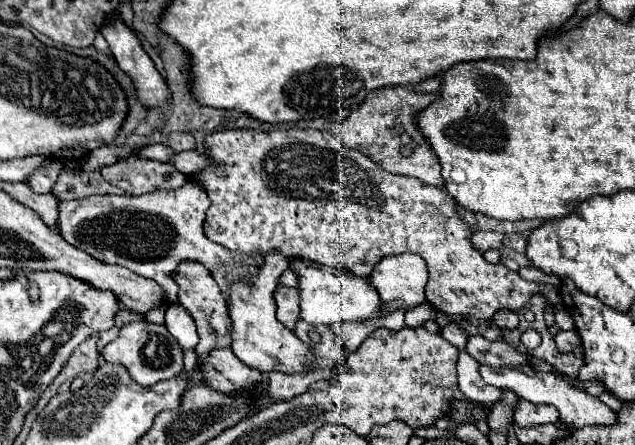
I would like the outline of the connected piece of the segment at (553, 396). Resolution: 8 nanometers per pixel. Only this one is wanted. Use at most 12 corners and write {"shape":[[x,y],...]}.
{"shape":[[480,365],[488,385],[550,403],[568,429],[612,425],[598,397],[530,367]]}

